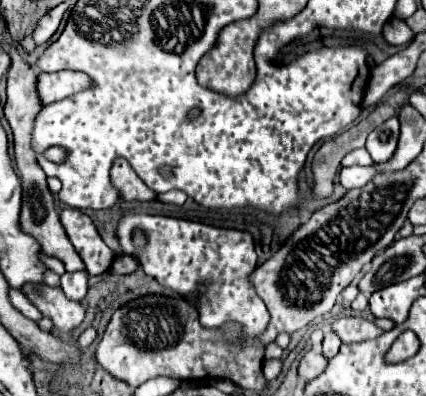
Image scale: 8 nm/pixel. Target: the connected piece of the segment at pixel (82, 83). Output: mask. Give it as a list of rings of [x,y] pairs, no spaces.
[[[63,70],[55,74],[39,74],[37,76],[37,90],[39,90],[39,100],[43,106],[51,102],[59,102],[63,98],[73,96],[75,92],[91,88],[93,80],[83,74],[83,72],[73,72],[73,70]]]

